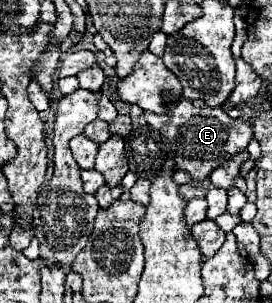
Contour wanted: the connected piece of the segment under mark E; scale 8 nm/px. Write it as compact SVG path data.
M191 100L177 102L167 114L161 116L145 112L145 118L151 128L161 132L167 148L175 154L177 168L189 172L193 176L193 182L203 182L205 178L209 178L213 168L217 168L217 164L221 164L223 158L231 158L239 150L247 148L253 136L253 130L247 122L239 118L237 120L229 118L223 112L223 108L209 108L209 106L197 108L193 106Z

